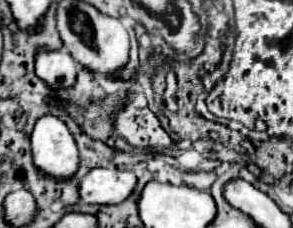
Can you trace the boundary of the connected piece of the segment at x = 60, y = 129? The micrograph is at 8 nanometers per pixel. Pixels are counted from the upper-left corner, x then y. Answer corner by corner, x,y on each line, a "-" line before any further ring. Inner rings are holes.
44,114
32,130
34,164
56,178
68,178
78,170
78,148
64,124
54,114

